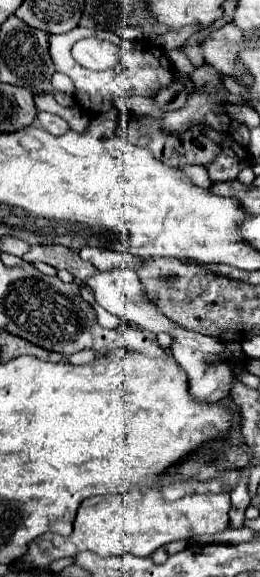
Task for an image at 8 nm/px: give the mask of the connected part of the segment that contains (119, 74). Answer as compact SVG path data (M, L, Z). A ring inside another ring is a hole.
M78 27L78 29L72 29L70 33L50 35L50 55L52 55L52 61L54 61L54 69L72 79L76 103L82 107L82 111L92 113L92 115L110 111L114 101L120 99L120 97L132 97L132 95L156 97L158 91L168 87L172 77L174 77L174 69L170 67L170 63L164 61L164 51L162 49L158 49L152 43L128 43L128 41L120 39L114 31ZM84 37L98 37L98 39L112 41L120 51L120 59L118 59L116 67L106 69L106 71L90 71L90 69L78 65L74 61L74 57L70 55L70 49L76 41L80 41Z

